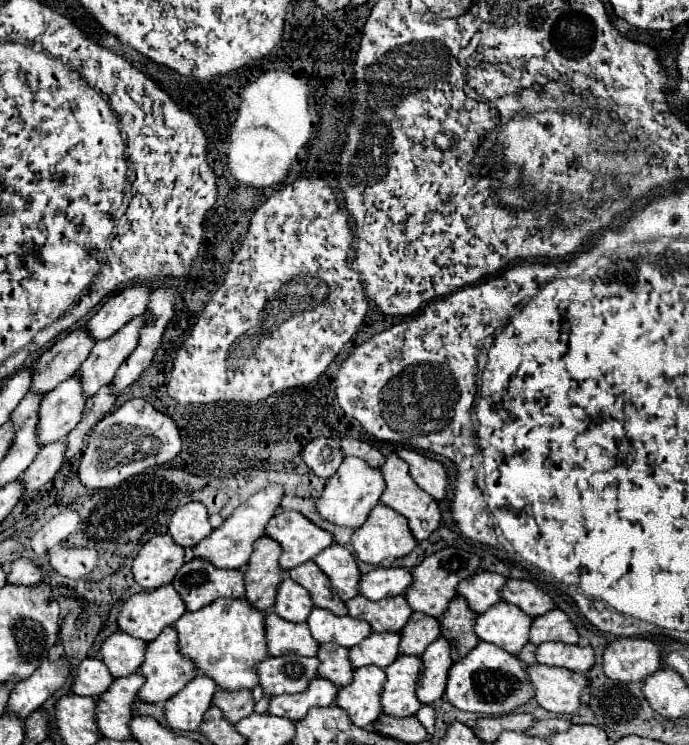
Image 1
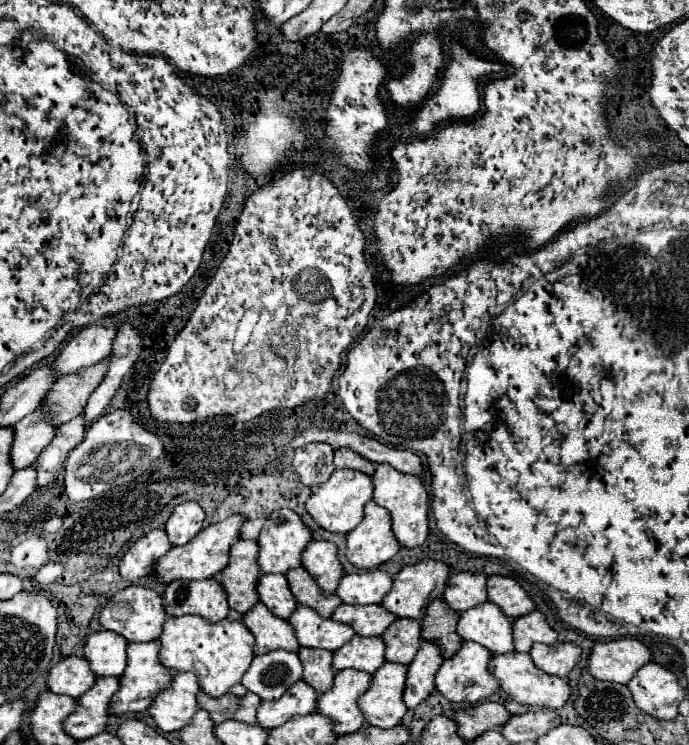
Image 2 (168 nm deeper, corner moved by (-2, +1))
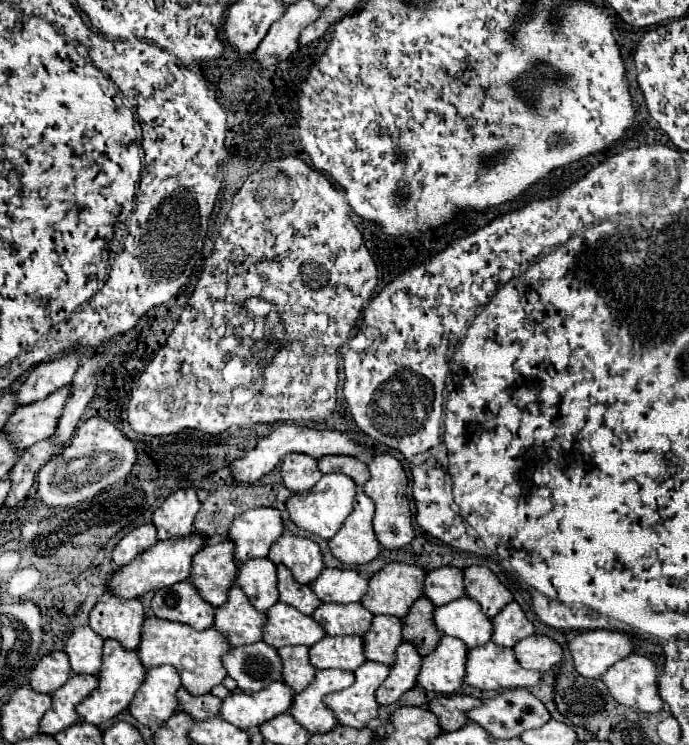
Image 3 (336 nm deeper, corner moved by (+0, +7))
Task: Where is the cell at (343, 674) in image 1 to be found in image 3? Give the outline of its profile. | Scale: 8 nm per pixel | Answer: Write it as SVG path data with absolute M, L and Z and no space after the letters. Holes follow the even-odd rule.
M284 646L278 648L278 656L282 660L282 682L288 684L294 694L304 690L316 672L312 664L308 664L308 648Z

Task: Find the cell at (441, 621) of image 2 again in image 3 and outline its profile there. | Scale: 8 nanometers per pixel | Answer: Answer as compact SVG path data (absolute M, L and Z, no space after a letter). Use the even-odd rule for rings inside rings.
M422 596L402 618L402 640L414 644L422 656L432 652L440 640L440 632L436 632L436 626L432 624L432 612L434 604Z

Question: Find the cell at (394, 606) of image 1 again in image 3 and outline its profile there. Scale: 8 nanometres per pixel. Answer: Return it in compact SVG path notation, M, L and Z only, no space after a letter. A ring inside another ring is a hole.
M320 604L312 618L324 628L326 636L362 636L368 632L368 624L372 624L372 614L358 604Z

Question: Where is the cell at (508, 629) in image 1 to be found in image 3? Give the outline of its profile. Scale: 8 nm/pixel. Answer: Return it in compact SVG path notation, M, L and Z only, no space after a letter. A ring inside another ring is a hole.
M462 596L434 610L434 624L444 636L454 636L462 640L468 648L490 642L492 622L484 612L480 612L474 600Z

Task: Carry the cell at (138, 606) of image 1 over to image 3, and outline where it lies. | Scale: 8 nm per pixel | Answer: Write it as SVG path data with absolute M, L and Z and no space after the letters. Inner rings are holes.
M110 596L98 602L90 612L90 628L104 640L118 640L124 650L134 650L140 642L140 624L144 622L142 602L138 598L120 600Z

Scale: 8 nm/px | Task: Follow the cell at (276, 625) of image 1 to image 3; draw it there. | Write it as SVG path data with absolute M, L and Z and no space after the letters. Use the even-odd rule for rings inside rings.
M228 588L228 600L214 612L214 628L232 644L260 642L264 612L256 612L240 588Z

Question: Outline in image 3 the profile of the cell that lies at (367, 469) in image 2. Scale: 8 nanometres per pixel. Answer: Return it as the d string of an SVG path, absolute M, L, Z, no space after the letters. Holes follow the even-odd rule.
M324 456L318 460L318 468L322 474L328 474L328 472L346 474L348 478L354 480L358 488L362 488L370 478L368 466L354 456Z

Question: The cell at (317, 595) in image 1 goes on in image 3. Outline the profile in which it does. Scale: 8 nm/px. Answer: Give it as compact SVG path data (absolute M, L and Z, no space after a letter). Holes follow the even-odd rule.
M278 568L278 594L280 602L296 608L298 612L304 612L306 616L310 616L320 606L320 600L312 596L312 590L308 586L292 582L288 568Z

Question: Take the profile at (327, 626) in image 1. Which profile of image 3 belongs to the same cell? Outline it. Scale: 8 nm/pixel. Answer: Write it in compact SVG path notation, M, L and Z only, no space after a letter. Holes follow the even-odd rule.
M276 602L266 610L266 624L262 628L262 642L272 648L280 646L312 646L324 638L324 630L310 616Z

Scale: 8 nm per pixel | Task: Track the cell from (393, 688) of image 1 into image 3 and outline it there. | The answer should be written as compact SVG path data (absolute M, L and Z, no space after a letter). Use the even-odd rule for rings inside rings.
M364 662L354 670L352 686L324 696L326 708L334 712L340 726L366 728L378 716L374 692L384 682L384 676L388 676L388 666Z

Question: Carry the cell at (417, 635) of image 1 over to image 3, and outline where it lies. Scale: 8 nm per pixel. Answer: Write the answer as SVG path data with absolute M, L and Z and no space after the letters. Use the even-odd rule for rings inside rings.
M376 616L370 630L362 636L366 660L392 666L396 660L396 644L400 644L400 618Z

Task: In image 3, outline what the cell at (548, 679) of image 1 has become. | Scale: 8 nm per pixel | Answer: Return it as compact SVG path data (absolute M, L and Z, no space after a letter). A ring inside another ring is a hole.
M482 644L468 650L464 686L480 690L530 688L540 682L540 672L524 670L516 664L512 648L498 644Z

